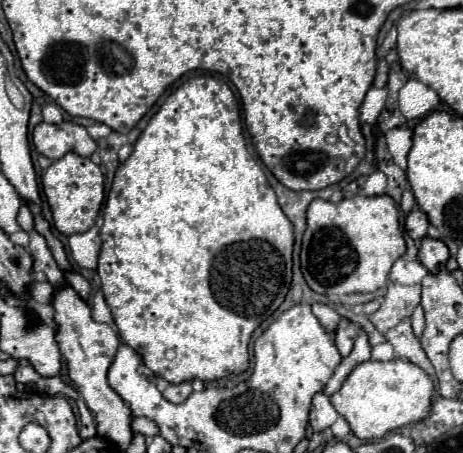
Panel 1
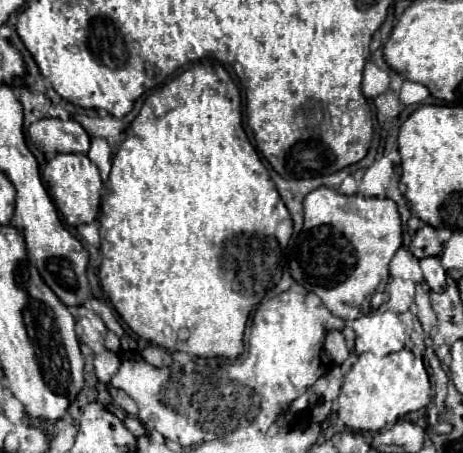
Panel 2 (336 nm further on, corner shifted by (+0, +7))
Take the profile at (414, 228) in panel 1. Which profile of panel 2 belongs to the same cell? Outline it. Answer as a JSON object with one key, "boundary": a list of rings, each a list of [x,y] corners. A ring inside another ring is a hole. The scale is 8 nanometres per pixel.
{"boundary":[[[429,225],[417,229],[417,233],[413,235],[413,243],[411,243],[411,253],[421,259],[421,257],[427,257],[427,255],[439,255],[441,253],[441,245],[437,245],[435,241],[435,235],[437,231]]]}

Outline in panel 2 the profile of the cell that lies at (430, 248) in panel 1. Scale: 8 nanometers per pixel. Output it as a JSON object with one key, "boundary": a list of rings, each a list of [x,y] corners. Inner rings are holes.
{"boundary":[[[423,257],[423,259],[419,259],[419,267],[423,271],[423,283],[427,283],[431,291],[445,289],[447,271],[441,267],[439,257]]]}

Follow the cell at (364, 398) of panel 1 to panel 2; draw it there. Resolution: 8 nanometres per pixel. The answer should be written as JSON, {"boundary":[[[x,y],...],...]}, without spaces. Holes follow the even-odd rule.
{"boundary":[[[403,349],[385,357],[361,353],[357,363],[345,373],[337,417],[353,431],[381,431],[407,413],[427,407],[429,401],[429,374],[423,360],[413,355],[413,351]]]}

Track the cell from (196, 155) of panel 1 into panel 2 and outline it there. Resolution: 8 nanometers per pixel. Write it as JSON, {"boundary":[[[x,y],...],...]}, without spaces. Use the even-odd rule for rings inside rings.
{"boundary":[[[201,63],[201,65],[193,67],[193,69],[187,69],[185,73],[181,73],[179,77],[172,78],[166,84],[158,87],[158,89],[148,95],[143,103],[143,107],[141,107],[141,111],[139,111],[139,115],[137,115],[137,119],[131,123],[131,127],[127,129],[127,133],[125,133],[125,135],[127,135],[127,137],[123,139],[123,143],[119,145],[119,149],[117,149],[117,153],[115,153],[115,157],[113,157],[113,169],[111,169],[111,175],[109,175],[108,180],[104,183],[103,193],[101,194],[99,235],[101,235],[101,253],[103,253],[103,263],[101,263],[101,269],[99,269],[99,281],[101,281],[103,291],[109,295],[111,303],[113,303],[115,311],[121,315],[121,319],[123,319],[123,321],[133,329],[133,333],[135,333],[137,337],[145,339],[147,343],[159,345],[159,347],[163,347],[163,349],[167,349],[167,351],[171,351],[171,353],[175,353],[175,351],[183,351],[183,353],[189,353],[189,355],[193,355],[193,357],[203,357],[203,359],[213,359],[213,357],[227,357],[227,359],[235,359],[235,357],[239,357],[243,352],[243,335],[251,309],[253,309],[257,303],[261,303],[261,301],[263,301],[263,297],[265,297],[265,295],[267,295],[267,293],[269,293],[269,291],[279,283],[279,279],[281,279],[281,277],[275,277],[275,275],[279,275],[279,271],[271,271],[271,267],[279,267],[281,253],[283,253],[283,249],[287,247],[287,243],[289,243],[289,239],[291,239],[293,221],[291,221],[291,215],[289,215],[289,211],[285,209],[285,205],[283,205],[283,201],[281,201],[281,197],[279,197],[279,193],[277,193],[277,189],[275,189],[275,183],[271,181],[271,177],[269,177],[269,173],[267,173],[265,165],[261,163],[259,153],[255,151],[255,147],[249,143],[249,139],[247,139],[247,135],[245,135],[245,131],[242,127],[241,97],[239,97],[239,93],[231,93],[231,77],[227,75],[227,71],[225,71],[219,63]],[[241,267],[243,267],[243,269],[245,269],[245,267],[253,267],[255,271],[241,271]],[[181,329],[183,329],[183,331],[187,331],[187,333],[183,333],[183,339],[179,339],[181,335],[177,333],[177,331],[181,331]]]}

